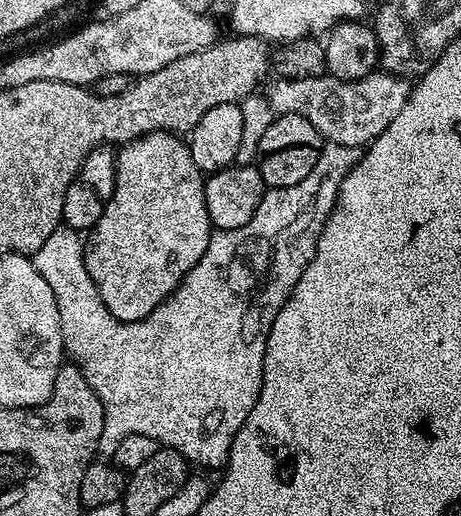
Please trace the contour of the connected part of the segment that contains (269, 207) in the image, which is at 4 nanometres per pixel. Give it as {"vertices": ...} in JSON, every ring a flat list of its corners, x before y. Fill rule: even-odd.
{"vertices":[[325,142,315,168,299,184,266,189,259,208,255,208,255,216,243,228,213,230,207,252,199,256,199,264,142,322,121,322,107,312,107,304,103,304,99,288,95,288,95,280,87,272,85,242,78,231,59,228,51,232,31,261,39,276,51,284,51,292,55,292,66,355,83,372,103,404,105,419,99,447,100,453,105,453,102,455,112,456,127,436,147,436,162,447,177,450,190,464,198,462,201,466,221,468,228,463,231,444,259,400,271,324,299,276,311,264,325,221,337,205,341,181,355,168,362,153,360,146]]}

